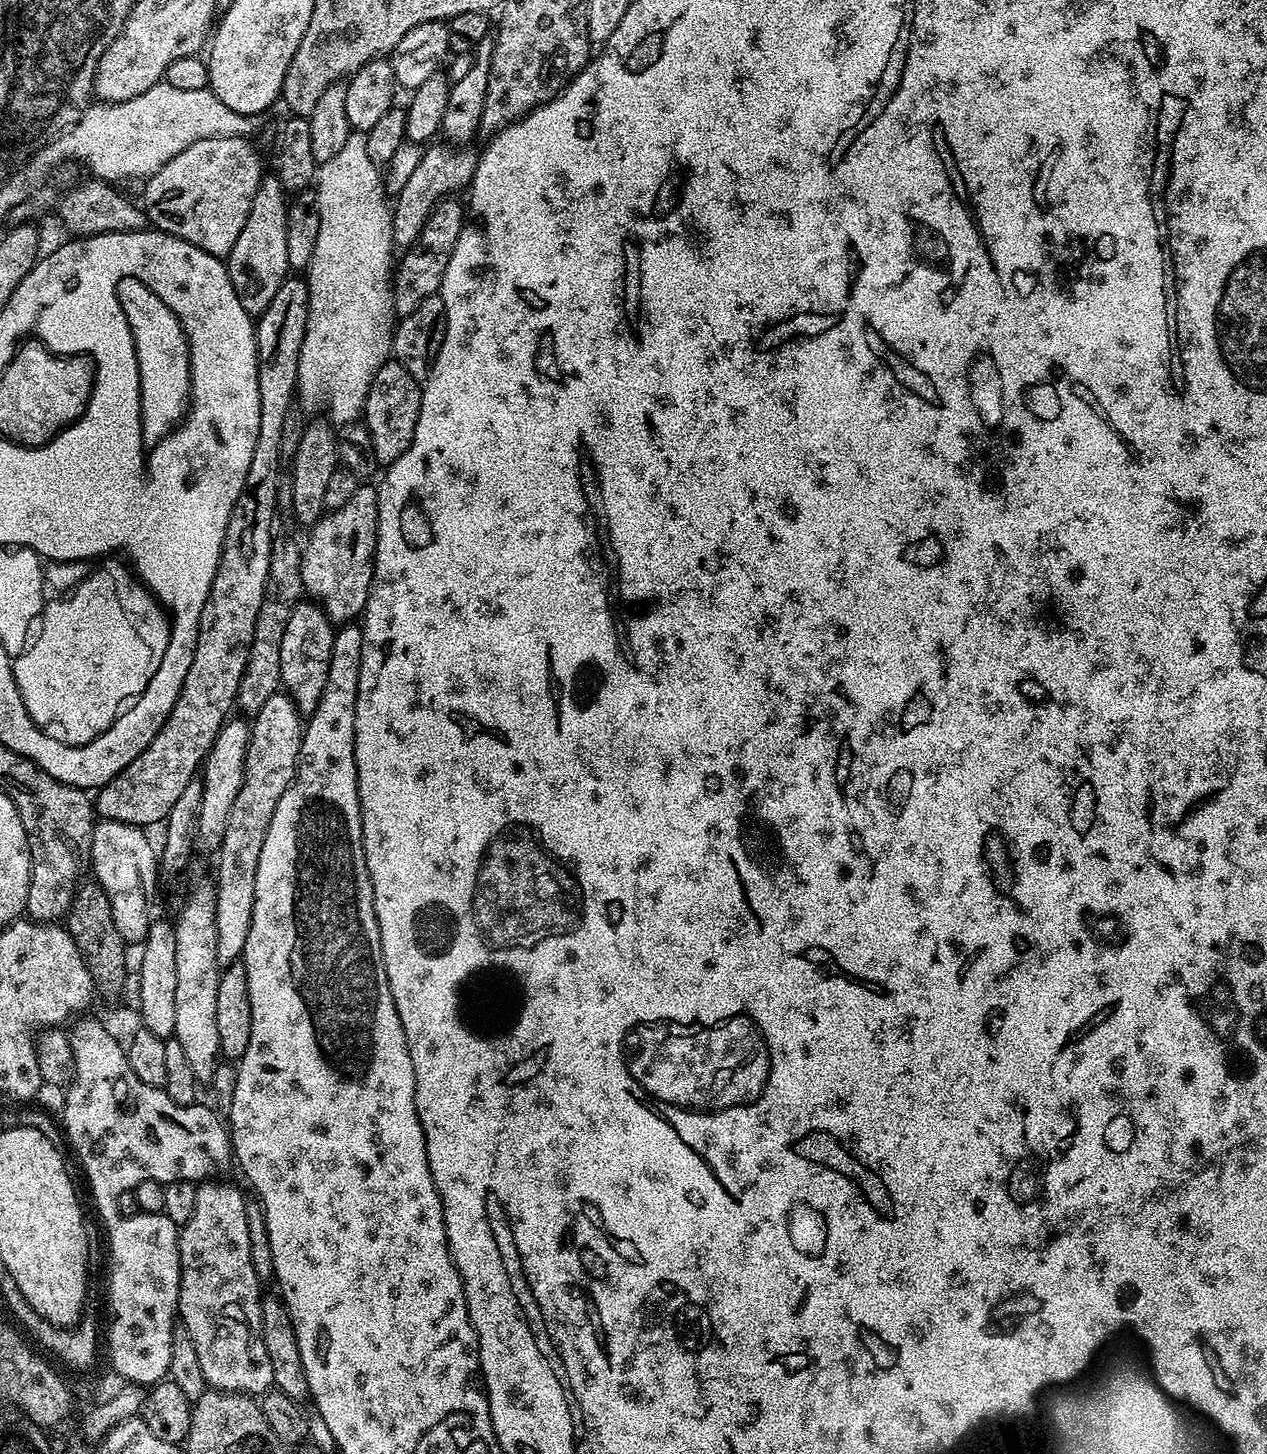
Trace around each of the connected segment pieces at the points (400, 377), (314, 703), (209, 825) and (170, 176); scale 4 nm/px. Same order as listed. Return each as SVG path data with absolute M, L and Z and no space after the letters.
M385 366L376 372L376 377L368 387L362 424L368 427L368 440L372 443L370 452L377 465L380 463L381 466L387 466L402 458L402 454L406 454L414 438L414 430L418 426L421 395L421 385L414 378L410 378L406 369L399 366Z
M297 603L294 614L290 614L290 622L286 622L286 634L282 634L280 683L296 711L311 714L318 706L318 698L322 698L322 690L326 690L334 626L315 603L304 603Z
M232 718L225 723L202 765L202 814L198 814L198 844L201 849L219 849L226 834L226 825L230 823L230 810L234 807L234 798L238 798L238 790L242 788L250 728L243 719L240 720Z
M243 135L226 136L198 141L182 154L175 156L165 168L147 177L143 185L145 188L142 208L147 215L147 223L155 231L163 232L165 236L175 236L178 240L185 240L206 255L217 258L226 258L232 253L238 234L242 234L242 226L246 226L250 206L258 194L262 179L260 156L247 144L248 140Z

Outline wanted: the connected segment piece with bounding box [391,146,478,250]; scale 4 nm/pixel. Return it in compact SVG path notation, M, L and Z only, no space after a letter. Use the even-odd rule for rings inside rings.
M472 146L425 147L414 174L410 176L402 190L394 196L392 214L392 242L397 249L407 250L416 243L422 234L430 214L441 200L456 194L459 188L467 189L476 173L478 152ZM396 202L396 204L395 204Z

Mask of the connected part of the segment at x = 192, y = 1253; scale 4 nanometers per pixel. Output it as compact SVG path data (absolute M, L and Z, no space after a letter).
M204 1182L197 1187L194 1214L178 1232L178 1320L197 1352L209 1389L260 1398L273 1387L273 1381L270 1357L263 1341L262 1292L256 1264L252 1261L248 1204L234 1185L216 1183L220 1182Z

